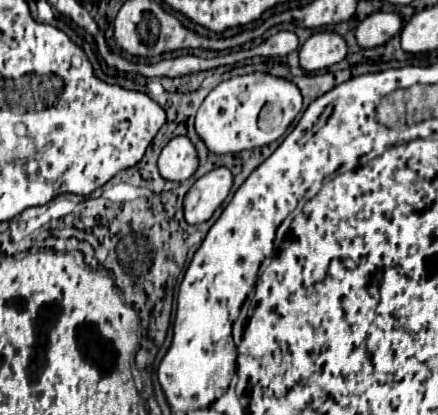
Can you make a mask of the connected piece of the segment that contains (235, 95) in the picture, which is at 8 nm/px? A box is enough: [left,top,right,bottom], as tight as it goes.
[196,71,302,155]

